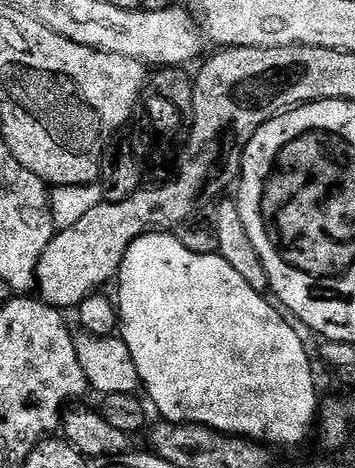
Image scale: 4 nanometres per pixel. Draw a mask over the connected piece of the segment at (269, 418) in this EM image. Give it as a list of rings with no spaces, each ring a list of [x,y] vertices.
[[[150,230],[137,238],[126,250],[120,267],[118,285],[120,284],[120,302],[118,300],[118,336],[122,341],[127,359],[139,376],[143,391],[148,391],[147,399],[161,412],[165,421],[174,424],[204,424],[215,432],[227,432],[229,436],[243,436],[245,440],[263,442],[265,445],[277,444],[280,448],[290,448],[303,442],[308,431],[313,431],[318,418],[318,399],[316,400],[316,380],[312,377],[313,361],[298,342],[292,330],[283,320],[281,313],[272,309],[263,300],[261,293],[230,266],[219,254],[198,254],[186,250],[175,235],[167,236],[164,230]]]

